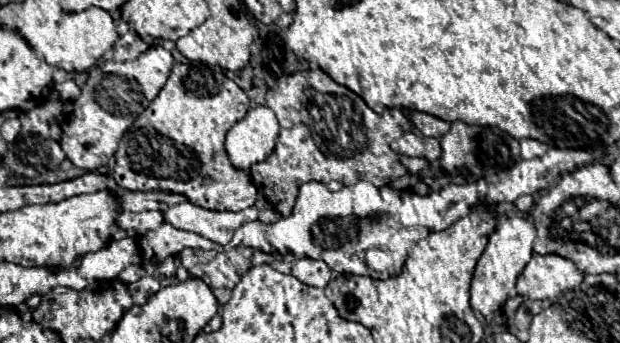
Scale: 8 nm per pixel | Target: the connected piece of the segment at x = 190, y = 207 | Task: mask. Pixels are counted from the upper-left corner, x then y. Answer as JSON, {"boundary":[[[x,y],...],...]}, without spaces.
{"boundary":[[[180,201],[162,211],[162,217],[166,223],[178,227],[180,231],[190,231],[194,235],[202,235],[202,239],[210,239],[216,245],[226,245],[242,223],[254,221],[258,217],[258,209],[248,207],[238,213],[208,211],[190,201]]]}

